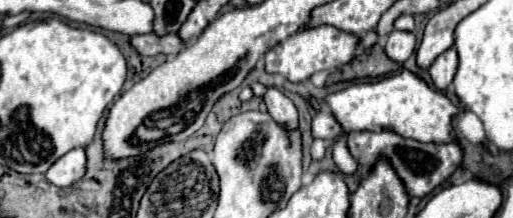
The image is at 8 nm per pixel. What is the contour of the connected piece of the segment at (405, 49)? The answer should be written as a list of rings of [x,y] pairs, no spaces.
[[[393,30],[385,42],[383,42],[383,48],[385,48],[385,54],[397,62],[397,64],[403,64],[415,50],[415,36],[413,32],[399,32],[399,30]]]

